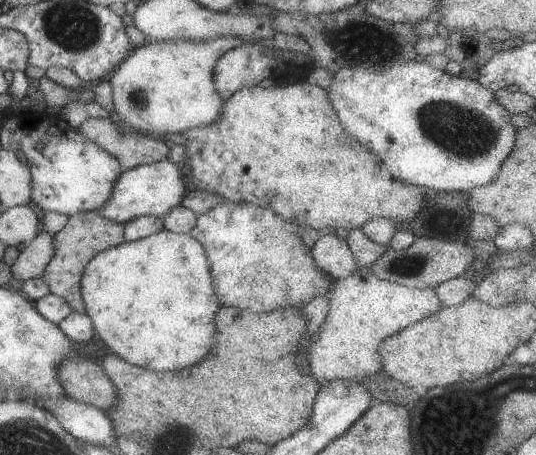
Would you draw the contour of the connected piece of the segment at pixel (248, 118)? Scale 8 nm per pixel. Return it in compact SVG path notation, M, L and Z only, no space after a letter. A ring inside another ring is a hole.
M308 82L292 83L291 85L279 85L270 86L269 88L260 88L258 86L252 86L242 88L240 91L233 93L228 99L223 101L221 106L221 112L217 115L218 120L215 120L212 124L207 126L201 126L200 128L190 128L183 131L181 135L186 139L185 142L185 156L187 157L185 167L186 176L194 185L194 189L200 189L206 193L216 194L222 197L224 200L228 200L232 203L244 203L252 204L253 206L262 208L263 210L269 210L274 215L278 215L281 218L285 218L287 222L292 222L295 225L306 225L315 230L327 227L331 231L341 231L345 233L354 228L359 228L364 222L369 222L374 216L377 218L388 218L391 220L396 219L399 224L400 219L406 221L406 219L412 219L418 209L422 207L422 201L424 201L424 195L422 195L422 189L415 185L406 185L397 179L384 179L380 177L378 169L380 169L380 161L376 155L372 155L370 151L366 151L362 145L354 143L352 139L348 139L348 135L344 135L344 129L336 117L337 111L332 109L328 97L326 97L326 90L317 86L308 85ZM286 123L288 123L288 155L286 155ZM326 157L332 157L328 159L330 163L330 169L324 167L324 159Z

